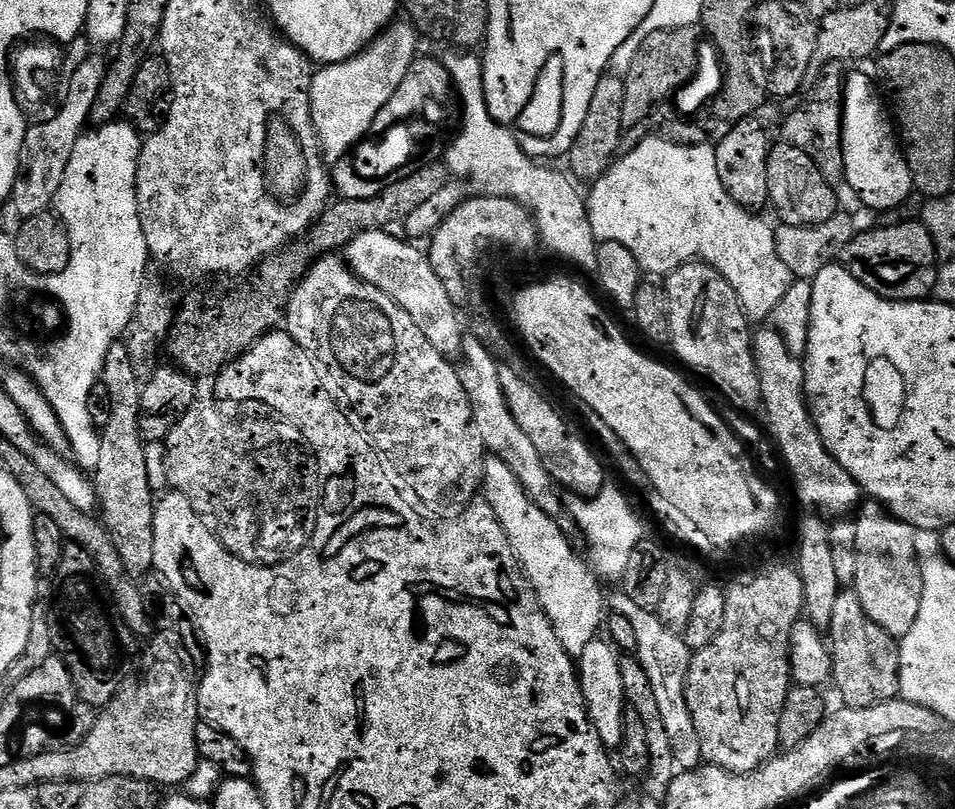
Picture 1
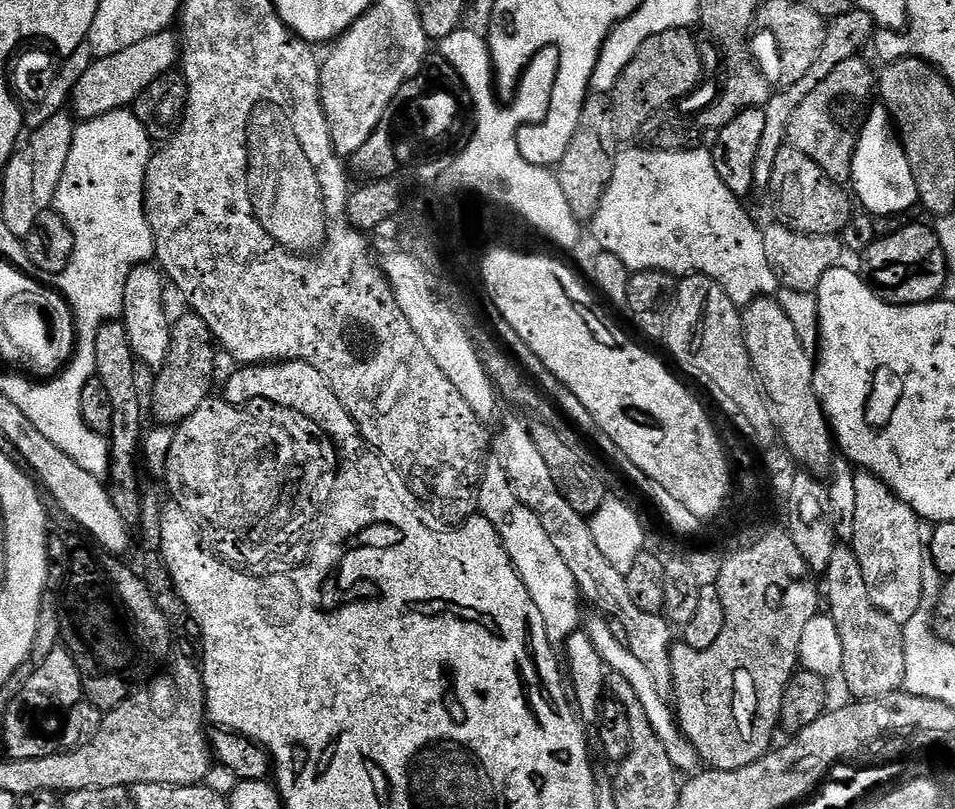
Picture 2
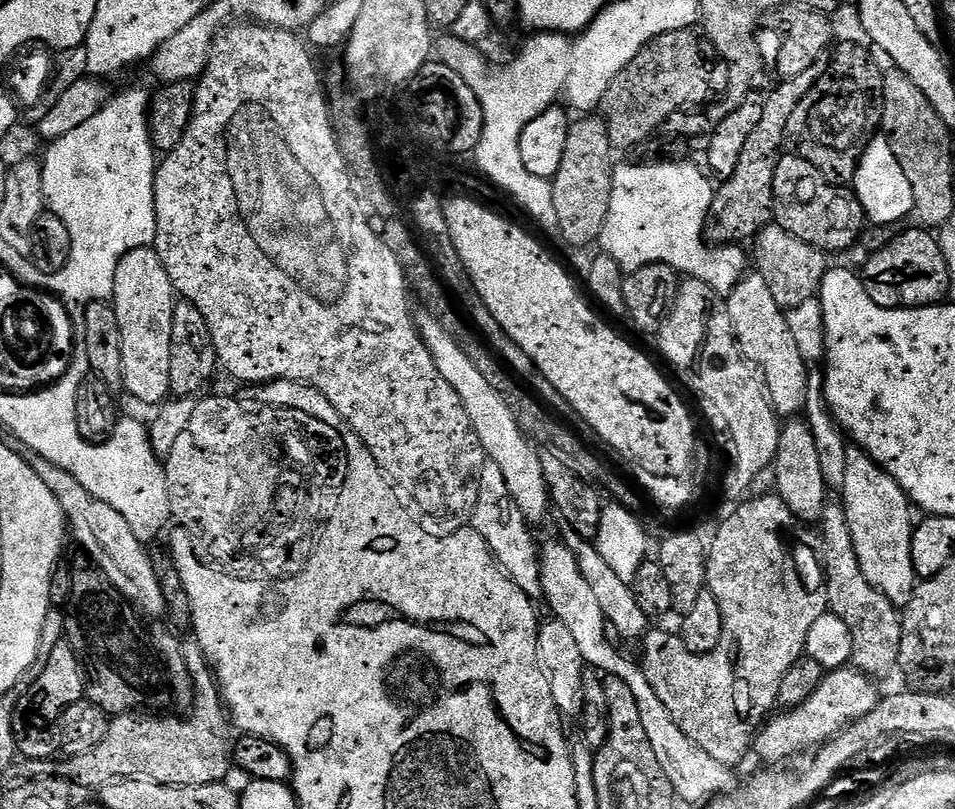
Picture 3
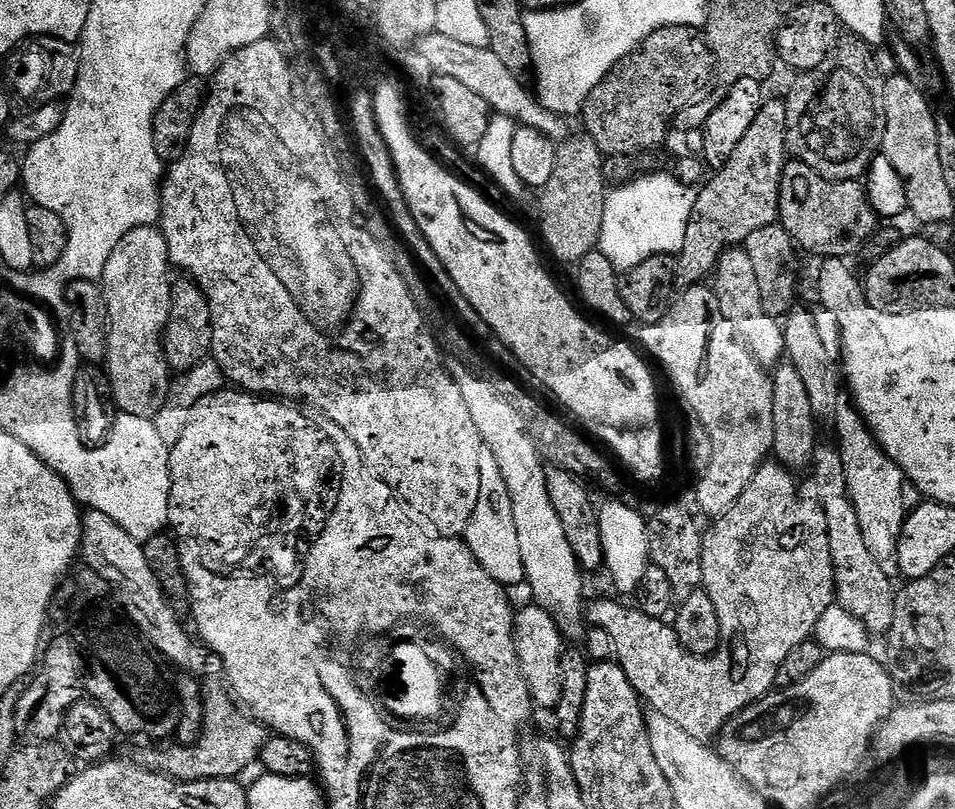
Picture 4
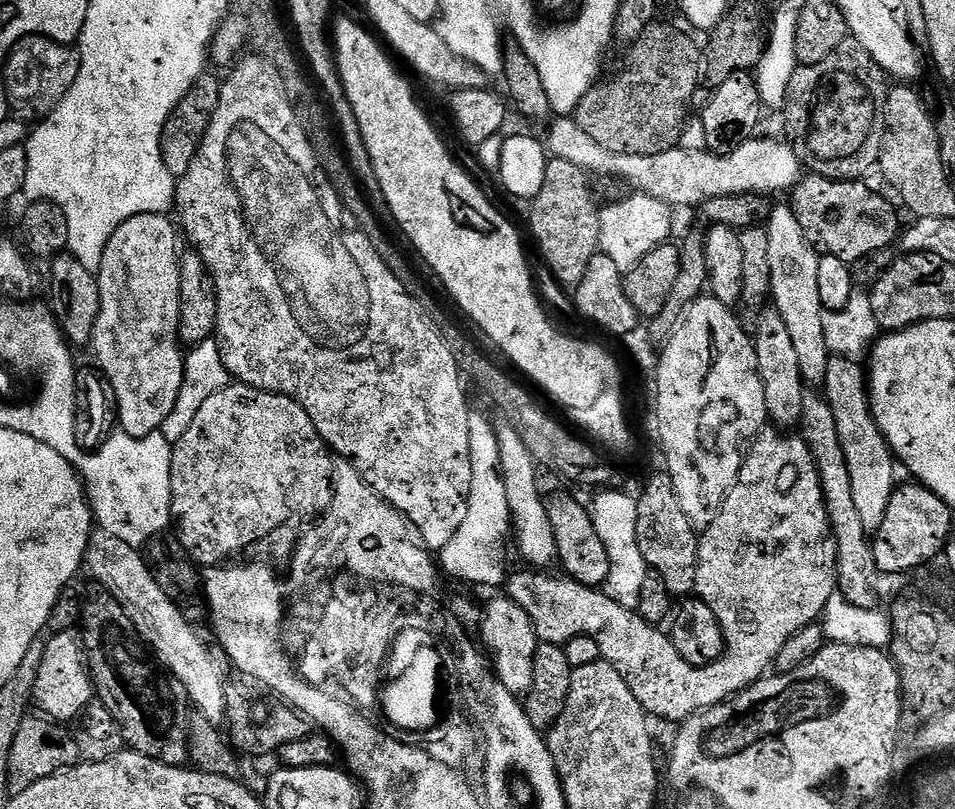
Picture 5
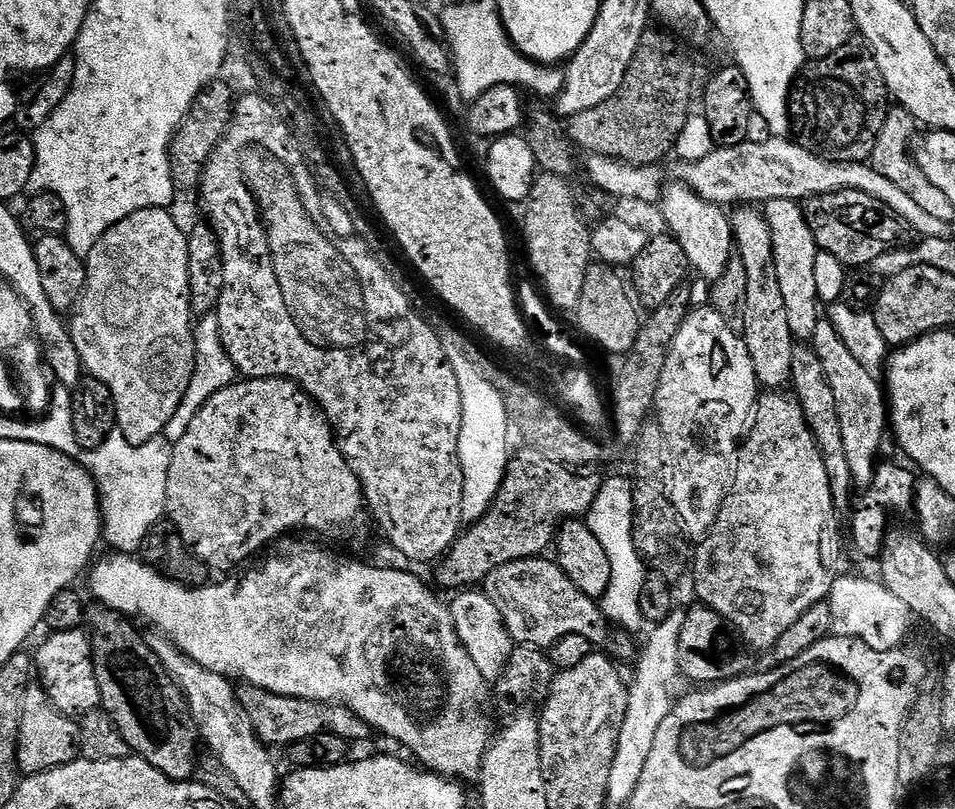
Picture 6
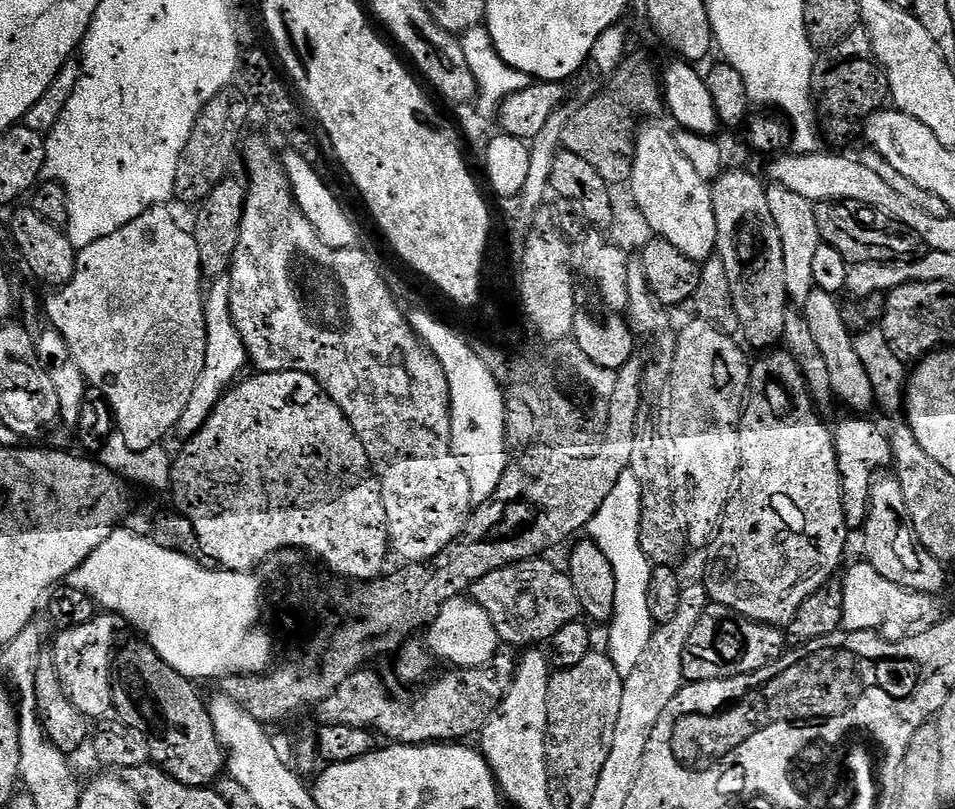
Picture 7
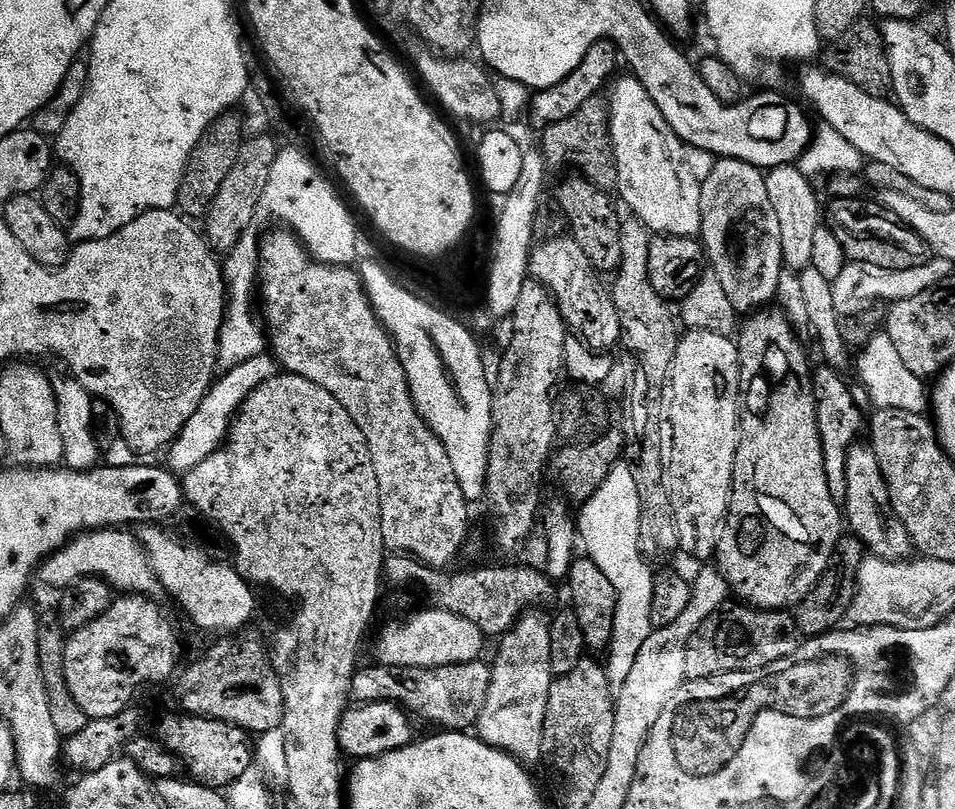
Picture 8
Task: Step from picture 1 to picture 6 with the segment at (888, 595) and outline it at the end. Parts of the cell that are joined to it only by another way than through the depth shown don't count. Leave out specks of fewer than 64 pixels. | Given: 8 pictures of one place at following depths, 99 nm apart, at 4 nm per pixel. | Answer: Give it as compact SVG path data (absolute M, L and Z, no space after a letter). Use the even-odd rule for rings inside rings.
M820 319L810 343L826 370L826 378L830 381L834 393L834 403L842 425L842 443L846 450L846 462L850 466L852 483L856 486L860 484L867 486L872 483L878 461L881 459L879 456L880 447L884 444L884 432L886 436L890 428L885 385L855 360L854 354L850 354L846 342L842 342L838 330L834 330L828 319Z

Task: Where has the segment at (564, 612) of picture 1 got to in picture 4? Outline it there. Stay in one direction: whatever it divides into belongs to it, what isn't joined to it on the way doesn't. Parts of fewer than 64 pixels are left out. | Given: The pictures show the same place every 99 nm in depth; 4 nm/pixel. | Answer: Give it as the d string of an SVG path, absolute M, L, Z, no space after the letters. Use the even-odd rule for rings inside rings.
M486 450L481 451L478 458L478 506L474 506L474 514L462 539L490 578L505 586L525 583L518 532L514 530L514 510L510 506L510 490L506 490L506 478L502 478L494 454Z

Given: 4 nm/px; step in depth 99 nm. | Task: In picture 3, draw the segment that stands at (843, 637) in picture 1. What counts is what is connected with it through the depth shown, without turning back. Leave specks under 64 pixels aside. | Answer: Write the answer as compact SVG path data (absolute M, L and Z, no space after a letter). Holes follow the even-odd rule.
M825 503L818 527L818 552L822 557L828 606L848 627L852 639L851 663L857 672L863 672L869 678L892 672L897 667L899 642L903 636L901 613L884 595L874 590L870 582L866 582L866 574L862 574L862 566L858 566L858 554L854 554L854 538L850 538L846 514L839 503Z

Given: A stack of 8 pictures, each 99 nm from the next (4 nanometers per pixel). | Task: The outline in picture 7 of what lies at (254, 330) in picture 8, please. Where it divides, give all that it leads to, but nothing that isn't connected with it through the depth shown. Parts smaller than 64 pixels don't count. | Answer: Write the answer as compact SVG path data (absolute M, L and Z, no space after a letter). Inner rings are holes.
M209 295L204 302L204 313L207 316L206 366L202 368L202 378L198 378L198 386L194 386L194 394L182 410L182 418L178 418L175 431L181 432L184 438L190 438L210 418L214 406L221 396L237 383L240 371L249 367L248 351L238 334L236 325L232 323L232 305L229 297Z

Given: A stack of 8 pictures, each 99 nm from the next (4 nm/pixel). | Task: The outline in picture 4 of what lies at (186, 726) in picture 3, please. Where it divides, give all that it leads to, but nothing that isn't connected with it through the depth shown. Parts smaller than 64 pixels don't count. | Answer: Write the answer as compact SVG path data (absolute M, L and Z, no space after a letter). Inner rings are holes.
M204 680L204 729L194 744L168 742L163 746L148 746L139 763L173 780L231 780L260 759L262 746L270 732L255 716L249 714L233 697L223 683Z

